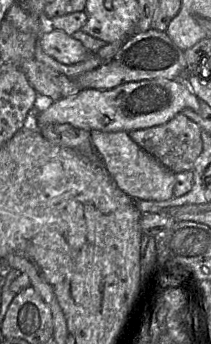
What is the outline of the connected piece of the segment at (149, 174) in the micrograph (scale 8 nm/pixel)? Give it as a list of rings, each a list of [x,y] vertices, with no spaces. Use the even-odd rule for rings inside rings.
[[[92,130],[90,136],[106,169],[118,187],[131,198],[134,200],[162,201],[174,196],[175,174],[145,152],[129,137],[128,132]]]

